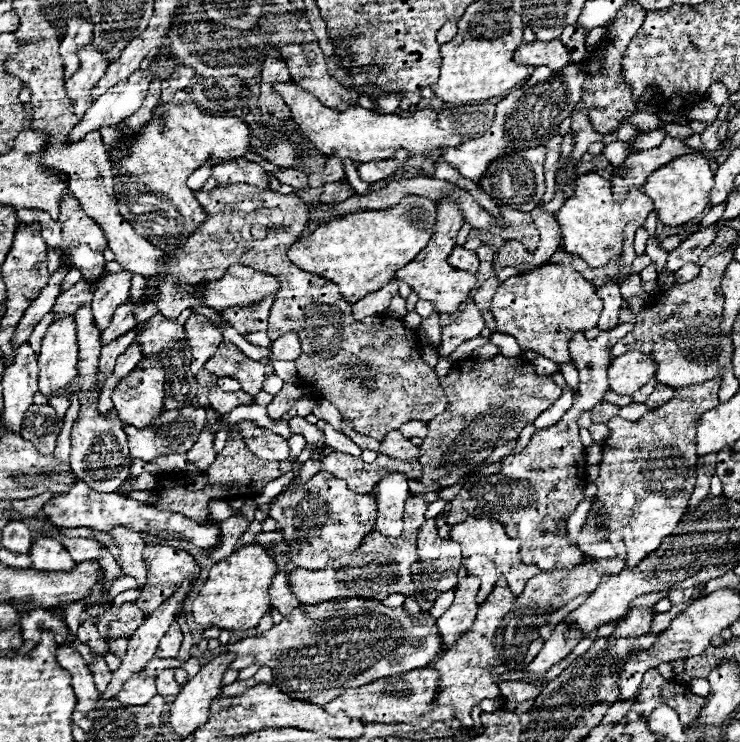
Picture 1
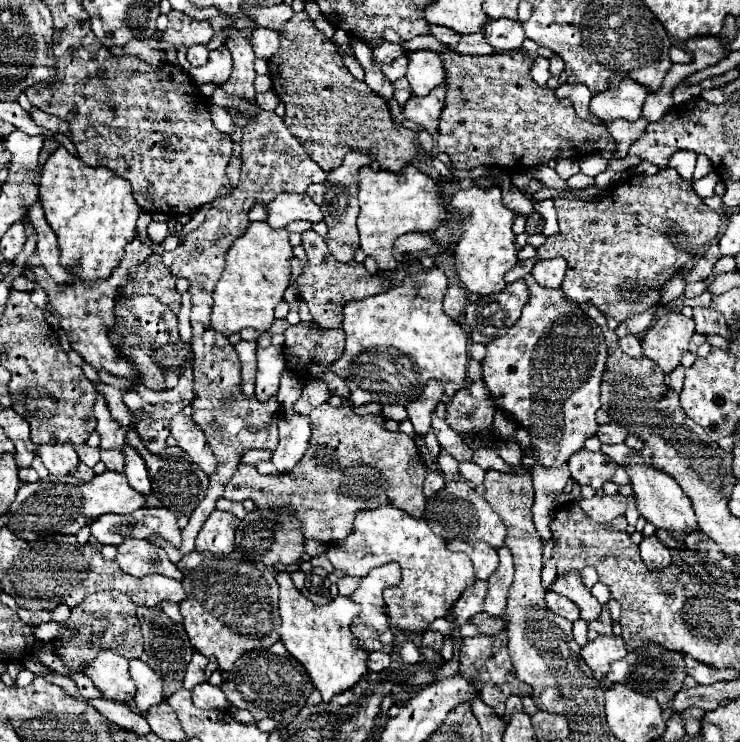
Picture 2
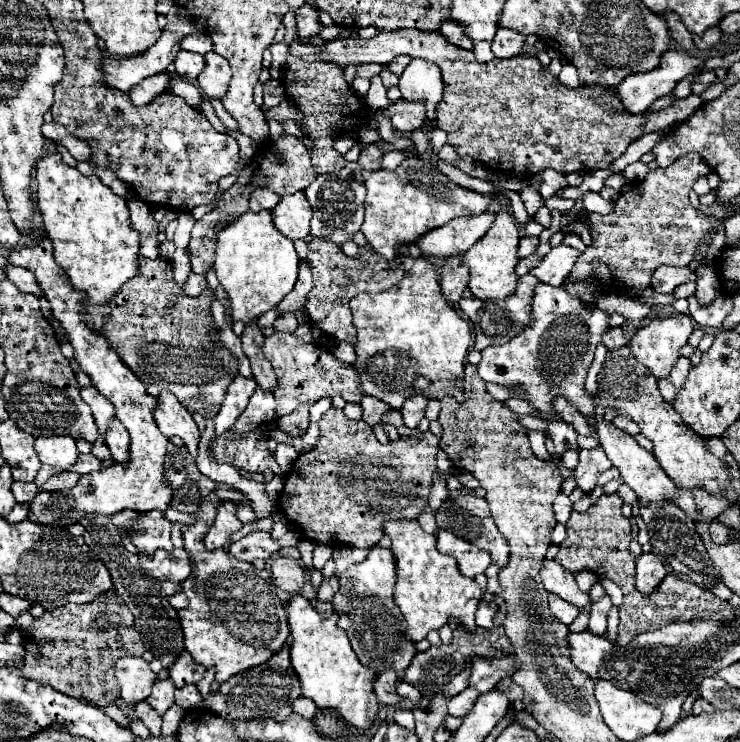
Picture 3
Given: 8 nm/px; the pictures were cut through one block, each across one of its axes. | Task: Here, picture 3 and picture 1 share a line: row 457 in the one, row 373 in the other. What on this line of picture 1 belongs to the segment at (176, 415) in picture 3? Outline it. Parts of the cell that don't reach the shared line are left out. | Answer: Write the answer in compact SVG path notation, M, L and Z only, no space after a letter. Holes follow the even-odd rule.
M192 314L184 324L184 334L192 352L190 370L192 374L196 374L198 370L202 370L204 362L214 356L218 344L222 342L222 332L216 328L214 322L206 320L202 314Z

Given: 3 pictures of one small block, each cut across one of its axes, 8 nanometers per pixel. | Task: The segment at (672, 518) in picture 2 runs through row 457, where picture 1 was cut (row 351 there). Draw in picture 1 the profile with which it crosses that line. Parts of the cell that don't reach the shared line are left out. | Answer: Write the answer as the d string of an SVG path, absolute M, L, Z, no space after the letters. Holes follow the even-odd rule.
M632 350L612 360L608 368L608 384L616 394L634 394L656 372L656 364L650 356Z

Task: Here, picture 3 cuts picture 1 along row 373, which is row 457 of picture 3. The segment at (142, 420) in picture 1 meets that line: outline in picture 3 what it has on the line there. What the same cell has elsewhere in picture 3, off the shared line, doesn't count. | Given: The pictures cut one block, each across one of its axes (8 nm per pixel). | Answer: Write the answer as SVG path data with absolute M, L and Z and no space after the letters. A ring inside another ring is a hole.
M46 238L44 244L32 244L28 248L20 248L8 256L8 262L14 266L22 266L30 270L36 276L38 286L42 288L44 296L50 302L54 318L62 324L66 330L66 336L74 348L74 358L80 364L80 368L92 378L96 390L106 396L114 408L116 418L124 424L124 428L130 432L130 462L128 464L112 464L100 472L86 474L78 480L78 484L70 490L56 490L56 492L38 492L32 502L28 502L28 520L46 524L46 526L62 526L68 528L70 524L76 524L80 514L90 516L110 516L120 510L138 510L138 512L150 512L160 510L166 512L170 492L168 484L164 484L162 476L162 464L166 456L168 438L158 430L154 412L158 408L158 400L150 394L146 394L146 384L128 368L128 364L120 358L120 354L110 346L106 336L100 336L100 332L94 332L84 320L86 306L82 304L86 298L86 292L78 292L68 284L66 272L54 262L52 256L52 244Z

